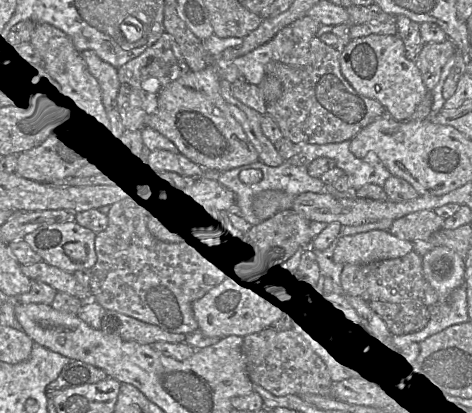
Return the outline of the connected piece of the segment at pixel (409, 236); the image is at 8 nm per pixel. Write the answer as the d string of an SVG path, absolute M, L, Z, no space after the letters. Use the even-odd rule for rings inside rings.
M421 210L393 220L388 232L407 241L424 240L443 229L444 219L433 210Z

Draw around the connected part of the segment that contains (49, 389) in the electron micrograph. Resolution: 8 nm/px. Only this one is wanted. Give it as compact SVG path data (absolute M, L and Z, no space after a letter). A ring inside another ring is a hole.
M71 360L63 367L59 376L46 387L47 397L54 397L59 392L80 386L93 384L107 379L108 375L100 368L78 360Z

